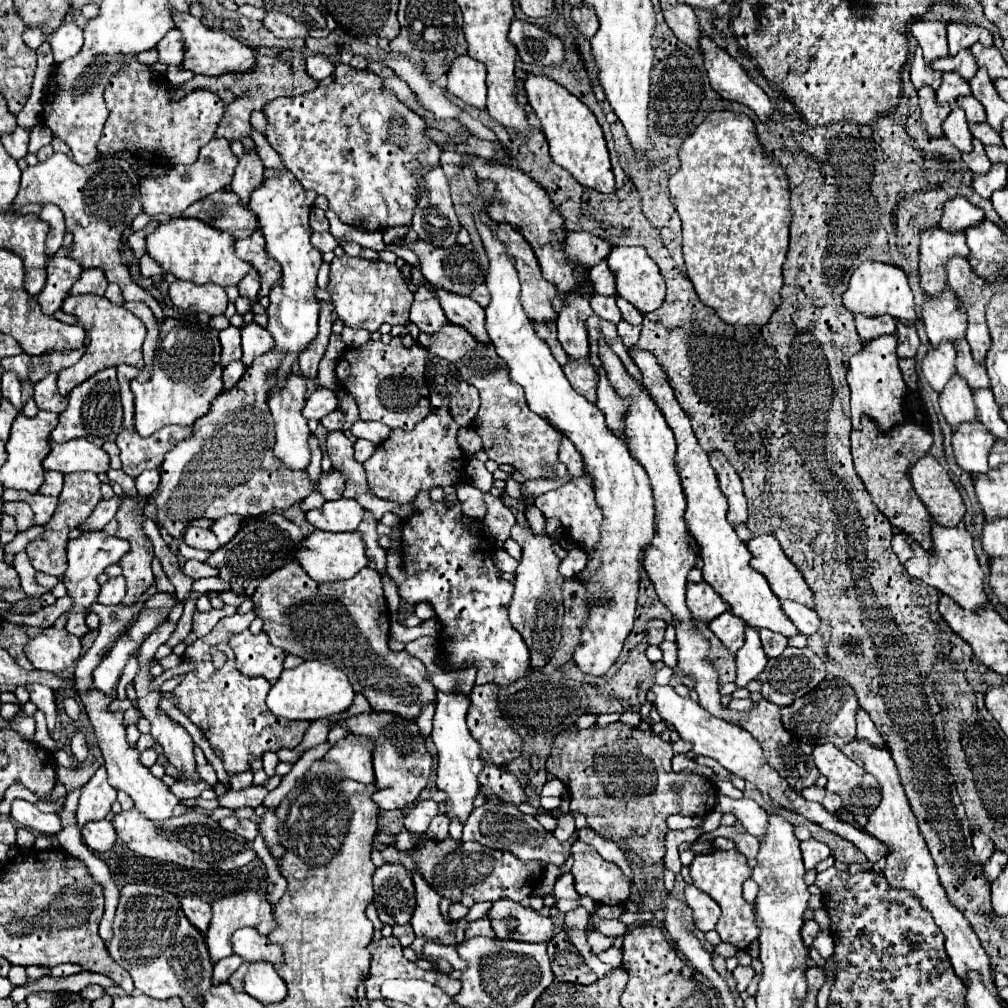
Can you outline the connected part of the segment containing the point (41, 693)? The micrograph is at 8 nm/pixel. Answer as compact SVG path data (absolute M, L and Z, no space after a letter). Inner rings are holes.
M24 685L30 693L30 701L46 713L46 723L48 729L54 731L54 721L56 721L56 703L54 703L54 691L44 687L44 685Z

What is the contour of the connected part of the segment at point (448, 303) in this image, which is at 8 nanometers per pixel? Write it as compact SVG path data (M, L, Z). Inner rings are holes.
M428 285L428 289L436 293L436 299L440 299L440 307L444 309L450 323L464 325L474 335L474 339L490 343L484 327L484 309L476 301L470 297L460 297L458 293L448 293L446 289L436 289L434 285Z

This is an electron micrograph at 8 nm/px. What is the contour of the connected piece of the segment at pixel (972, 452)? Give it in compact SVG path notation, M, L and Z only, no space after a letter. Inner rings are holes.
M980 421L960 425L958 431L954 431L952 447L958 465L966 473L970 473L972 477L988 473L988 455L994 447L994 437L988 429L984 429Z

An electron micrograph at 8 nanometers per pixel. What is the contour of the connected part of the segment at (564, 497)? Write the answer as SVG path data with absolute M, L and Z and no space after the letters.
M586 469L580 477L572 477L562 487L536 497L534 505L542 511L542 515L546 519L558 519L562 523L562 529L566 533L570 533L570 539L572 539L572 535L578 537L576 543L586 553L596 551L596 543L600 541L600 527L602 527L604 515L602 515L602 509L596 505L596 495L594 495L594 489L592 489L592 477L590 477L590 473L586 473Z

